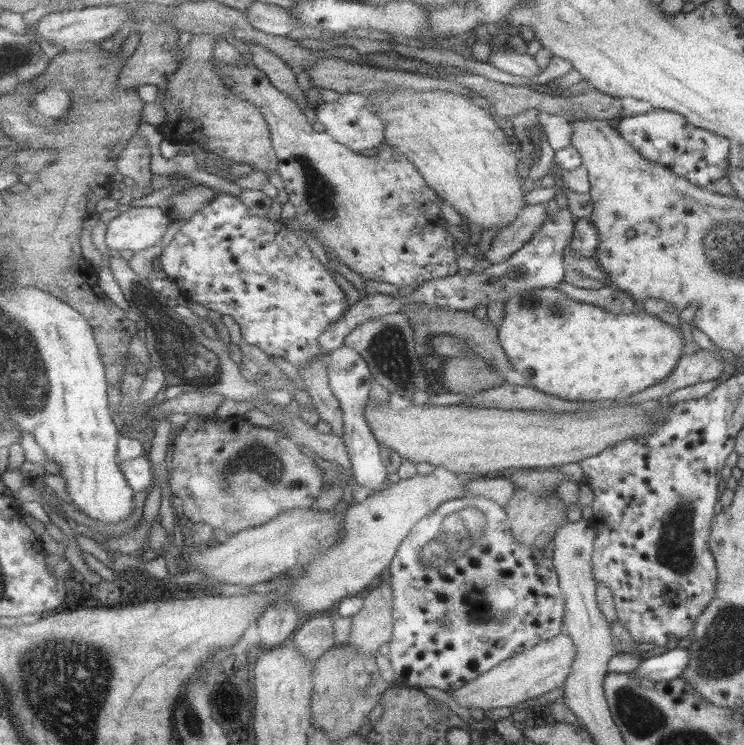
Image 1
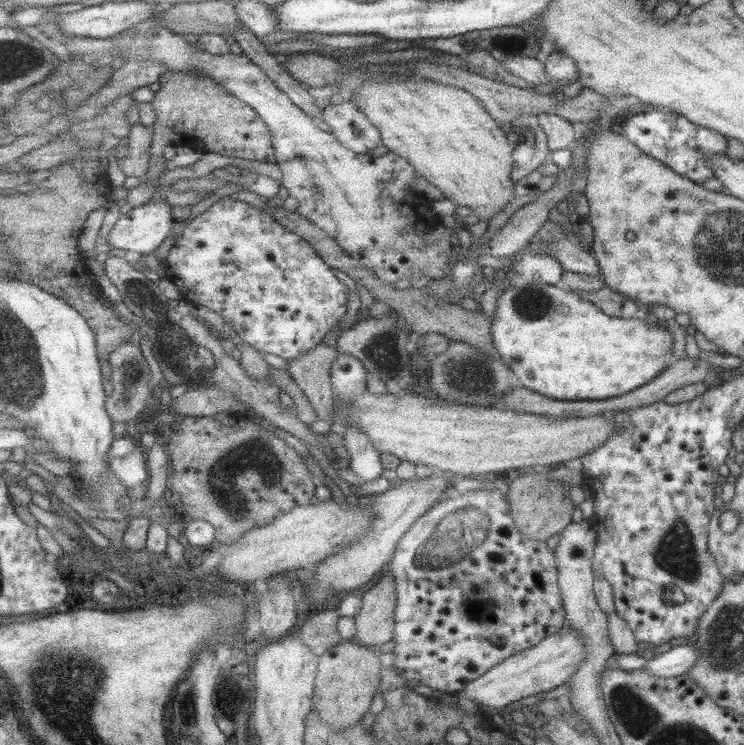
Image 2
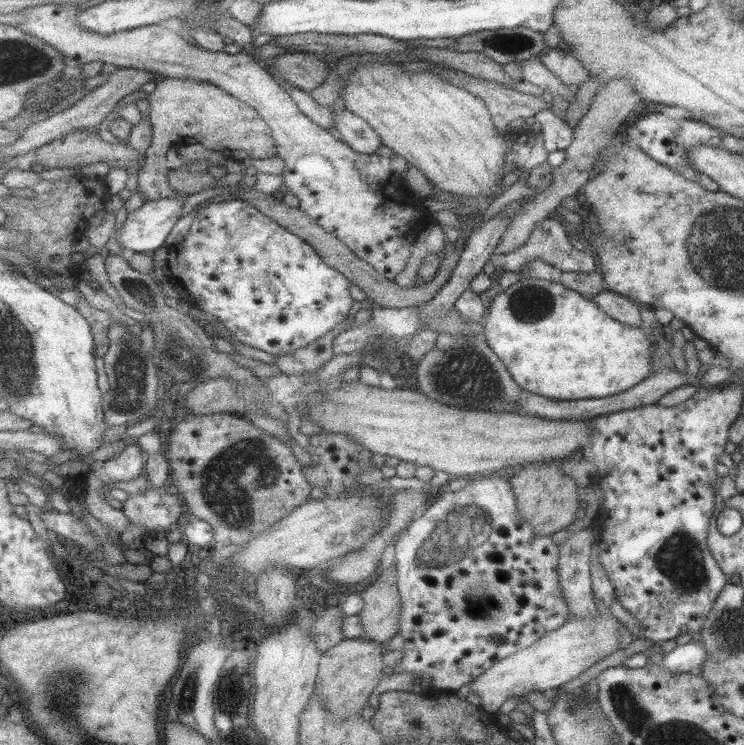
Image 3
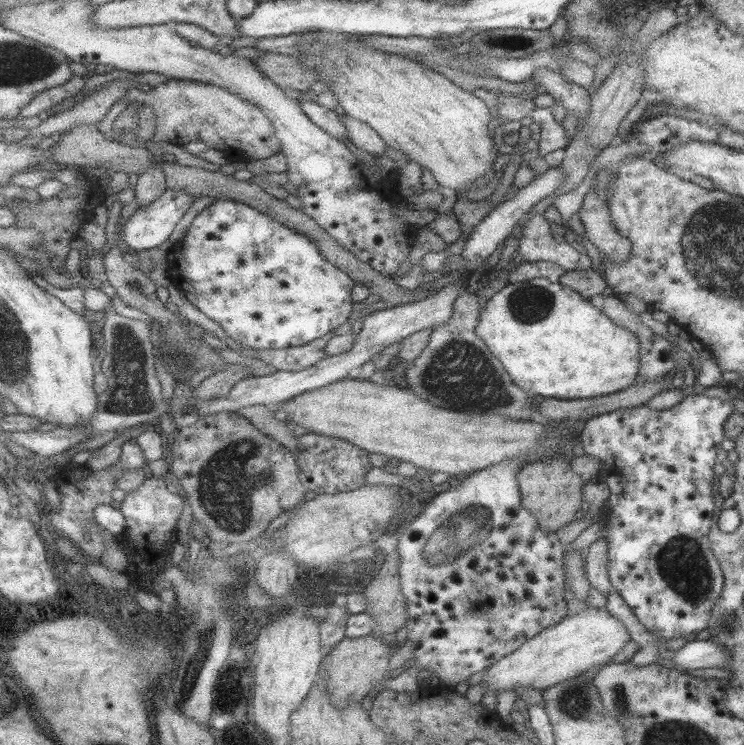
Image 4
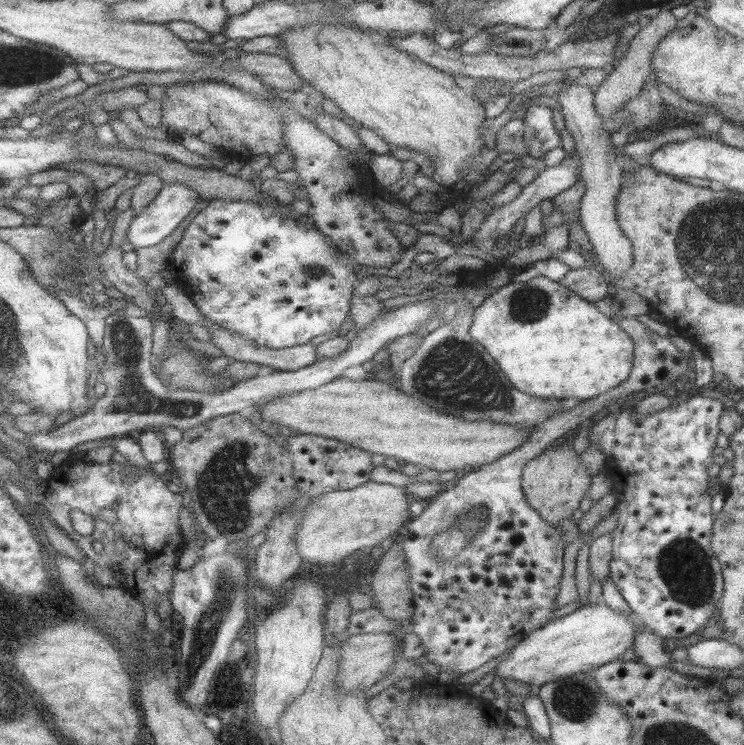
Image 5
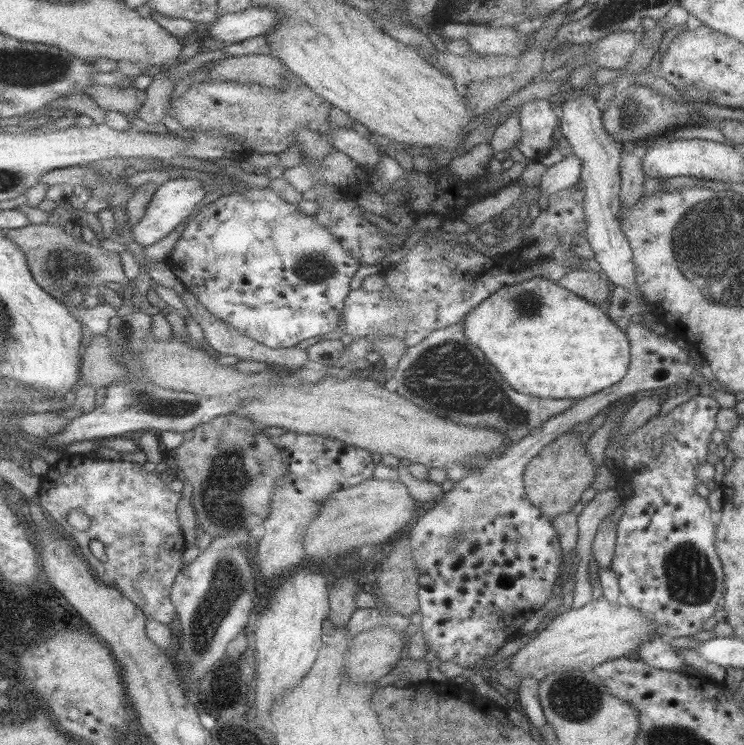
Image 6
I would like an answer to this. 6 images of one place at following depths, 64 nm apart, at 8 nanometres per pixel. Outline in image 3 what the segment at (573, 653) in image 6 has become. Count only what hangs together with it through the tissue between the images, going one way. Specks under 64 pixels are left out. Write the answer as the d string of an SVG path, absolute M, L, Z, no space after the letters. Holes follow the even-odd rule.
M602 615L596 617L568 617L555 630L541 635L535 643L498 660L484 675L469 686L470 692L479 695L481 706L499 712L501 703L509 696L522 696L529 691L549 693L555 687L579 676L593 663L603 660L619 649L618 622Z

